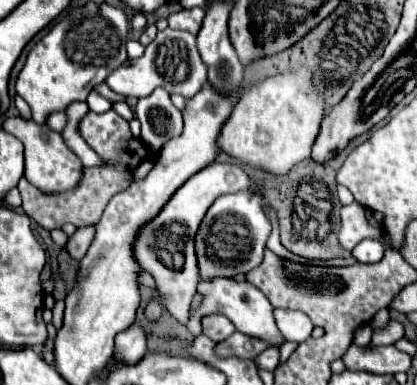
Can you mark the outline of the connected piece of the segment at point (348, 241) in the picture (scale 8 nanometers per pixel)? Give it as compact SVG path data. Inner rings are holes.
M353 202L349 206L343 206L340 211L341 229L339 231L339 242L343 248L353 250L363 238L373 238L385 244L385 248L391 248L391 240L381 228L369 226L363 214L363 206L359 202Z

